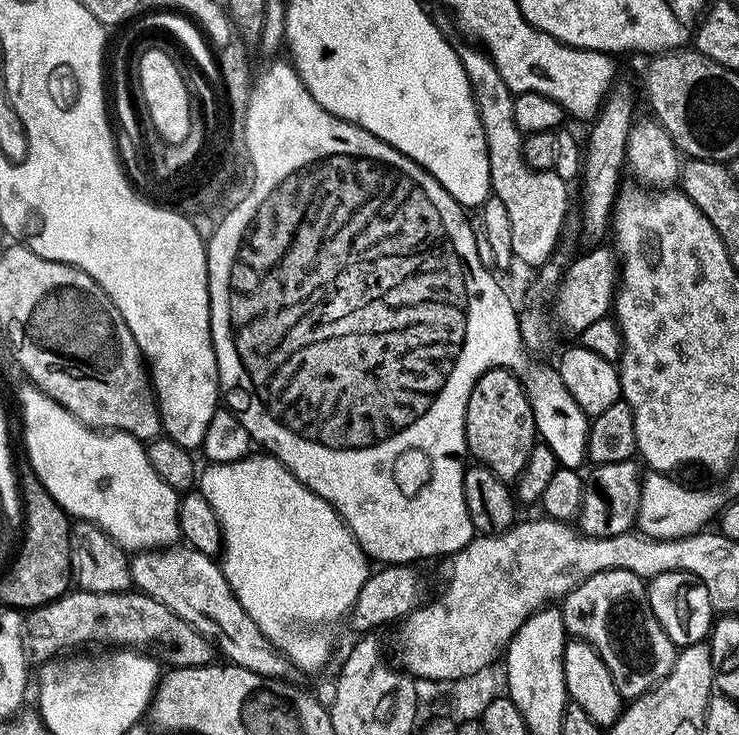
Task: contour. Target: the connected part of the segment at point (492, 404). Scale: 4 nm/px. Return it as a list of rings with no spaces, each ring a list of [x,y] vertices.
[[[491,368],[474,382],[474,390],[470,390],[470,398],[466,402],[466,418],[464,419],[464,442],[471,459],[477,464],[485,464],[498,478],[505,482],[515,482],[522,474],[526,462],[530,458],[532,448],[538,443],[534,414],[530,410],[528,396],[524,393],[524,381],[505,368]]]

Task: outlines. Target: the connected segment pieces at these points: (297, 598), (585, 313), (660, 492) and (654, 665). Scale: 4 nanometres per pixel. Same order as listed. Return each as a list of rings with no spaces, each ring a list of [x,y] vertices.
[[[249,454],[241,458],[238,462],[226,462],[225,464],[208,464],[207,467],[199,473],[198,490],[210,502],[214,514],[220,523],[220,534],[222,537],[222,567],[226,582],[232,588],[238,602],[245,608],[246,614],[250,616],[261,628],[262,634],[272,643],[273,647],[281,650],[285,656],[292,660],[297,669],[303,672],[316,672],[332,656],[332,636],[326,629],[320,628],[323,624],[336,624],[345,619],[355,604],[359,592],[362,590],[363,583],[368,580],[370,575],[369,557],[365,556],[360,544],[352,536],[344,519],[324,501],[321,496],[311,492],[301,480],[294,478],[290,470],[282,462],[278,462],[270,454]]]
[[[594,246],[586,254],[576,259],[572,266],[565,269],[560,284],[557,285],[554,310],[555,319],[569,330],[581,335],[591,323],[605,319],[613,309],[615,294],[618,290],[618,258],[615,251],[605,246]]]
[[[649,471],[640,485],[640,505],[637,508],[635,527],[645,536],[656,540],[673,540],[705,531],[708,524],[717,519],[722,511],[720,492],[716,488],[687,488],[672,480],[671,475]]]
[[[606,570],[586,578],[586,582],[563,597],[562,611],[565,632],[569,637],[585,640],[606,662],[623,699],[636,699],[655,688],[668,676],[676,662],[677,645],[666,634],[649,604],[647,583],[638,578],[638,574],[631,574],[630,570]]]

